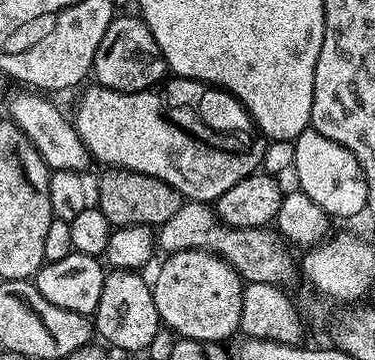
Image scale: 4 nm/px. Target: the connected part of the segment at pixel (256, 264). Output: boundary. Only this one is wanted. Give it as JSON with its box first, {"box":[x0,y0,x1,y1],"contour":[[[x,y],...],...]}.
{"box":[157,201,291,283],"contour":[[[184,201],[174,216],[169,216],[165,224],[157,227],[157,246],[160,251],[163,250],[164,255],[186,250],[203,250],[206,254],[215,254],[218,258],[224,258],[239,273],[244,283],[282,283],[282,278],[286,276],[287,269],[291,266],[291,258],[286,250],[288,247],[274,229],[258,226],[249,228],[224,226],[216,217],[214,209],[206,202]]]}

